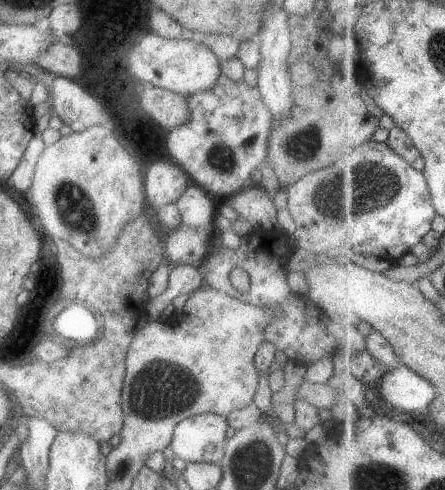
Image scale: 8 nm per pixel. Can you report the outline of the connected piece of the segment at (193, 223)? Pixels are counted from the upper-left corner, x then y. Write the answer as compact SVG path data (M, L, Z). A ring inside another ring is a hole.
M189 182L183 194L176 200L175 206L179 211L180 224L191 226L191 228L203 228L203 226L213 226L216 216L215 204L210 195L197 186Z

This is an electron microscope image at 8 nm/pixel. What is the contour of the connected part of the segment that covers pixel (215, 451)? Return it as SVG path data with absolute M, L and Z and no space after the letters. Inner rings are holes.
M201 413L180 420L173 427L169 448L185 463L218 463L224 457L226 417Z

